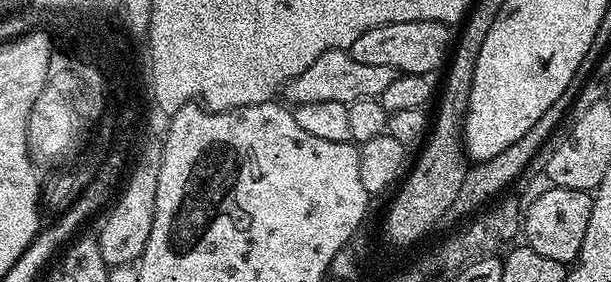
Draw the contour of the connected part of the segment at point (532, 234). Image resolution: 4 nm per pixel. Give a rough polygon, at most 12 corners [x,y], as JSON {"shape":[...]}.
{"shape":[[551,187],[522,215],[534,253],[575,263],[593,196]]}

